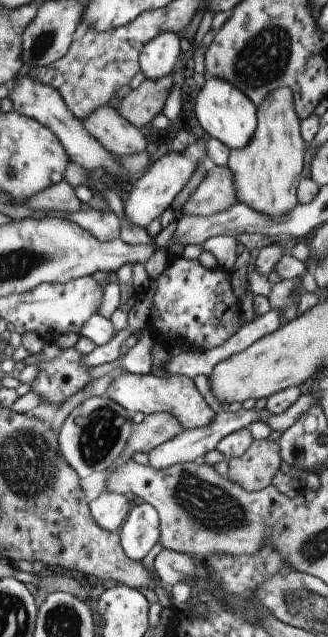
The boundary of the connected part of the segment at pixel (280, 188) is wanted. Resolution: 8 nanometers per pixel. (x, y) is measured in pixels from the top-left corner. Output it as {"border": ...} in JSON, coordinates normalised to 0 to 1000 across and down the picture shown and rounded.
{"border":[[[854,137],[817,146],[780,168],[780,187],[787,196],[768,218],[744,231],[707,234],[689,259],[713,275],[726,319],[756,322],[799,338],[854,341],[909,319],[902,297],[921,284],[933,243],[933,221],[915,212],[915,184],[902,181],[890,140]]]}

